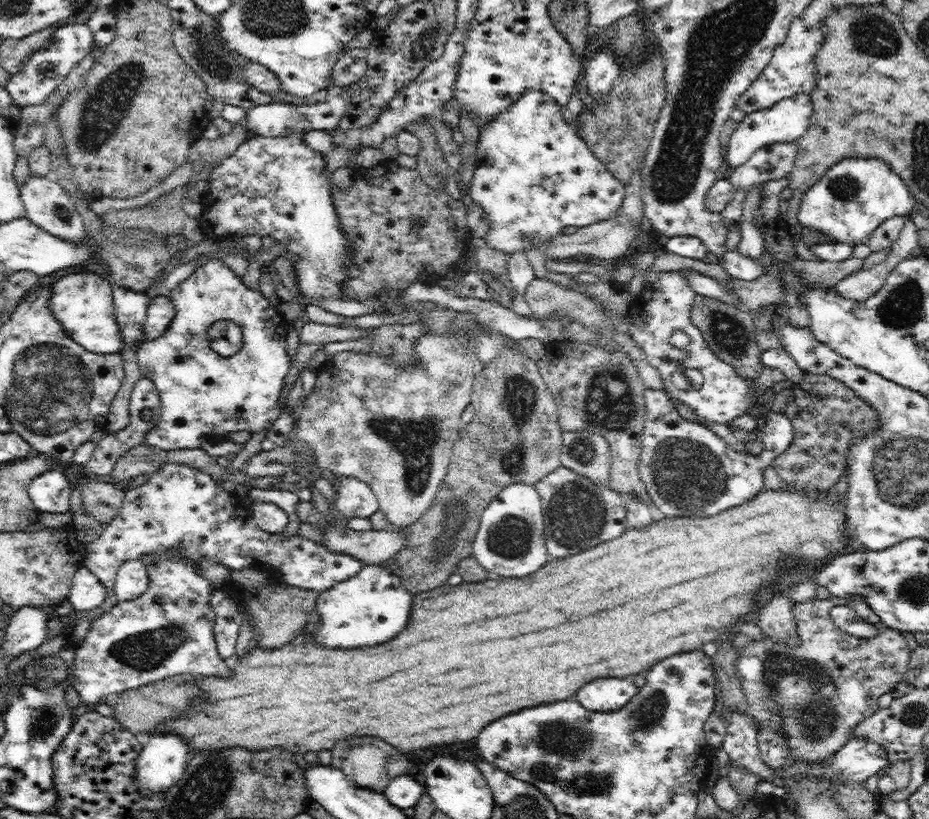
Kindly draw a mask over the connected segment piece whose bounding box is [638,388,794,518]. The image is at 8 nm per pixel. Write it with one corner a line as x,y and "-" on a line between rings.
647,388
645,405
638,475
642,475
656,514
668,518
714,516
752,500
765,488
764,469
794,441
792,421
782,412
768,412
761,434
765,448
760,454
751,455
734,451
702,423
682,418
674,401
662,390

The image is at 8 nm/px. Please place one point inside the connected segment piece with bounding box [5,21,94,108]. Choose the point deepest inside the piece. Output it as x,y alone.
42,73

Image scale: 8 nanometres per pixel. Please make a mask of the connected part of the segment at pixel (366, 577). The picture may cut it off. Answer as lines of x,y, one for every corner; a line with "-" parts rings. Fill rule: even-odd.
363,564
361,570
349,580
336,583
322,591
316,598
316,610
321,616
318,623
307,623
302,633
312,632
316,642
328,644
330,648
358,648
374,646
394,638
410,618
413,595
390,571
388,565

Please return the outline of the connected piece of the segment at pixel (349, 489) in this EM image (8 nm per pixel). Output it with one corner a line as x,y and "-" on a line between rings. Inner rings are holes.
338,477
335,506
347,519
359,516
370,518
378,512
379,504
374,491
366,482
354,477

